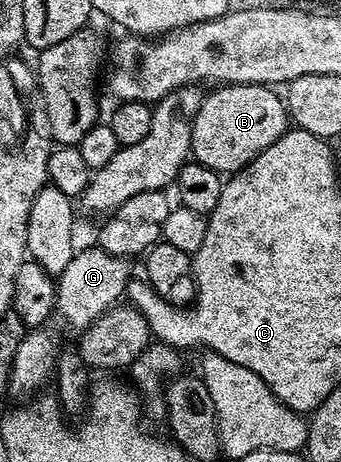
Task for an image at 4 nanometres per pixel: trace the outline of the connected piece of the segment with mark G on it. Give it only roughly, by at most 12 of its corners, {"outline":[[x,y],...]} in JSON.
{"outline":[[90,245],[56,276],[56,314],[91,326],[125,295],[130,260]]}

